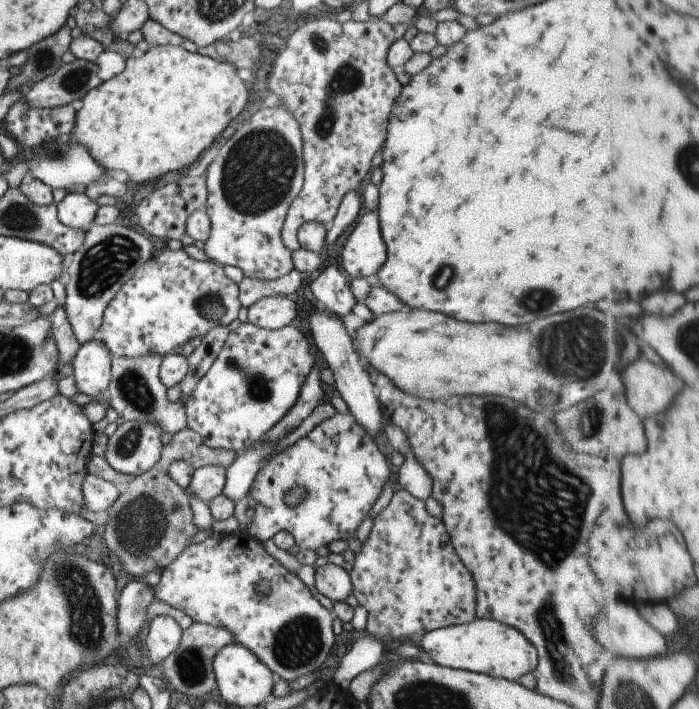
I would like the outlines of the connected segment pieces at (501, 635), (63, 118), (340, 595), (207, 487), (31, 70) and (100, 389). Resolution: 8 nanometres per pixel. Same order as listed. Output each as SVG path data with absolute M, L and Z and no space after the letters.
M474 619L469 623L434 629L426 633L420 646L440 666L467 670L511 681L534 672L538 664L534 645L517 629L494 619Z
M22 96L8 109L5 127L25 153L63 134L70 134L75 125L76 111L71 104L53 109L29 107Z
M339 561L320 565L315 569L315 587L317 592L320 592L322 596L327 596L334 603L346 600L348 595L353 592L351 576L342 568Z
M215 465L200 467L193 472L191 485L185 488L188 498L194 496L206 503L221 494L225 485L225 470Z
M64 25L58 32L46 37L44 40L30 45L26 62L20 67L17 76L11 76L5 86L5 92L26 91L32 85L52 76L62 65L62 55L68 52L72 37L71 29Z
M98 338L80 345L73 360L73 374L79 391L88 396L106 394L111 381L113 354Z

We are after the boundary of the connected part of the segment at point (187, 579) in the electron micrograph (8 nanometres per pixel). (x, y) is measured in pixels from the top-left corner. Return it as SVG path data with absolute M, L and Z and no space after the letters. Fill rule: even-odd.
M244 531L214 534L200 543L188 545L162 570L156 593L159 600L182 610L194 623L228 629L236 643L253 652L274 674L288 682L324 668L336 642L330 611L314 598L296 574L286 570L266 552L262 542Z

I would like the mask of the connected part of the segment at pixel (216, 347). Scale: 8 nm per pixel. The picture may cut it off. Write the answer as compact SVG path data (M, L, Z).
M222 325L209 330L201 338L201 343L194 352L187 358L189 369L182 382L179 382L181 400L178 403L182 404L183 407L195 391L198 381L210 370L212 363L222 350L229 332L227 326L223 327Z

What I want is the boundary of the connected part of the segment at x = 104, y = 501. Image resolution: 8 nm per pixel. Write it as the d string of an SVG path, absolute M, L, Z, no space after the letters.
M88 474L82 483L85 506L90 511L108 510L120 493L113 482Z

